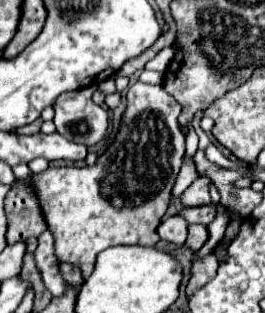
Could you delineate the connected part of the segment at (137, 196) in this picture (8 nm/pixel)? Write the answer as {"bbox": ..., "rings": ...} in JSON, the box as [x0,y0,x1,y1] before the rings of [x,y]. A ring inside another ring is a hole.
{"bbox":[30,82,186,280],"rings":[[[136,82],[134,86],[128,88],[126,110],[120,118],[120,128],[116,138],[108,144],[106,152],[98,156],[94,166],[48,168],[46,172],[32,176],[30,182],[36,186],[38,202],[42,206],[44,218],[56,238],[56,256],[62,262],[78,266],[84,280],[92,274],[96,256],[102,250],[110,246],[118,246],[118,244],[156,246],[156,242],[160,240],[156,234],[156,228],[168,210],[172,188],[174,188],[174,182],[182,164],[184,148],[186,148],[184,134],[178,126],[180,110],[182,106],[164,90],[162,84],[150,86],[150,84]]]}

